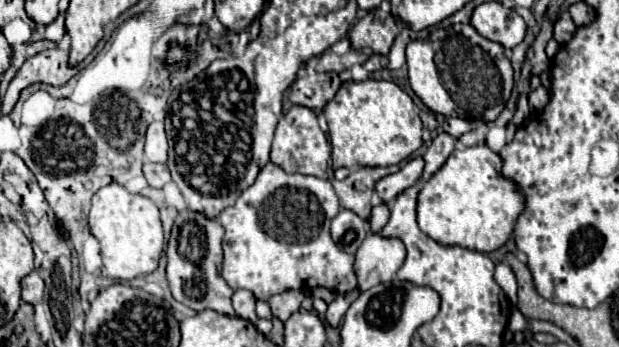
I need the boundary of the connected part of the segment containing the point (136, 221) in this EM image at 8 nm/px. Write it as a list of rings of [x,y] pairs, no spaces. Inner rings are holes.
[[[110,183],[92,197],[90,231],[100,241],[104,275],[114,281],[130,281],[138,275],[152,273],[164,251],[164,235],[158,207],[144,195],[128,193],[122,185]]]

